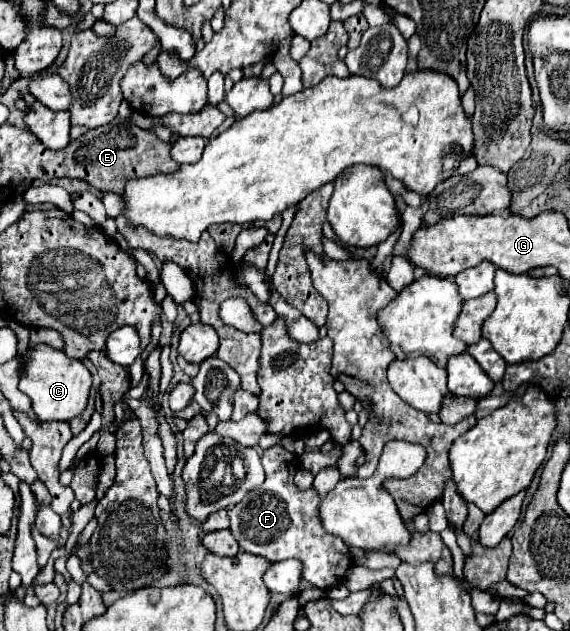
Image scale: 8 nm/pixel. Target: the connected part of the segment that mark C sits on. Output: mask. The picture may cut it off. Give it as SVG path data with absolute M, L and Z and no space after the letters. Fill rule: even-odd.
M36 345L24 359L24 373L18 387L32 399L40 421L70 421L80 417L88 405L92 375L80 359L70 359L64 351L48 349L48 345Z

